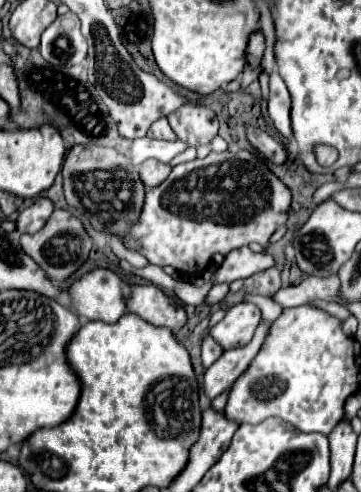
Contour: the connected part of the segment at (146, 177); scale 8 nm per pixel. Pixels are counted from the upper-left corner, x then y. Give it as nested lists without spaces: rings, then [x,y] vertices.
[[[144,161],[140,165],[140,179],[142,179],[144,187],[152,189],[152,187],[160,185],[170,175],[170,171],[172,171],[170,165],[162,165],[158,161]]]

